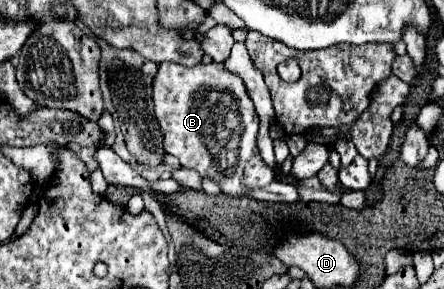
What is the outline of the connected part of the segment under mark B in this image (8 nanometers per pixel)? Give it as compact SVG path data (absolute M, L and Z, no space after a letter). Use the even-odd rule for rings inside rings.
M162 63L152 85L154 113L164 133L166 153L178 157L180 165L194 169L202 179L212 179L222 187L222 193L228 197L244 197L246 189L268 187L276 181L276 171L270 169L256 147L256 137L260 129L260 119L254 109L252 99L246 93L244 83L228 73L220 63L198 63L196 67L182 67L176 63Z

